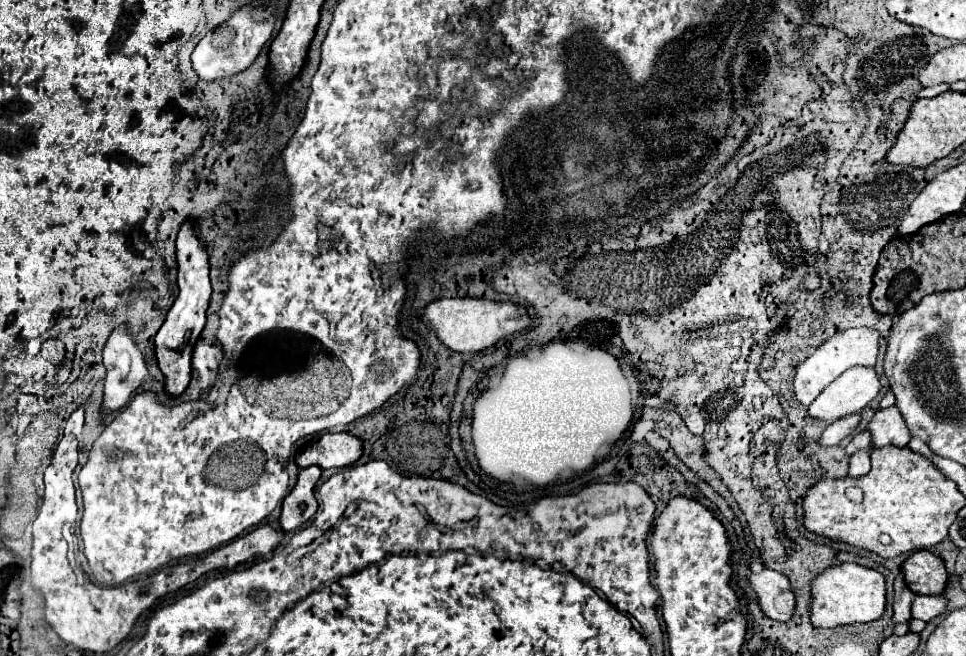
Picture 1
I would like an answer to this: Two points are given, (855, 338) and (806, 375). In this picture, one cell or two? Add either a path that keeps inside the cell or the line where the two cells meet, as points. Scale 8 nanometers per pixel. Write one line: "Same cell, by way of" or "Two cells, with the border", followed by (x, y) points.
Same cell, by way of (811, 374)

